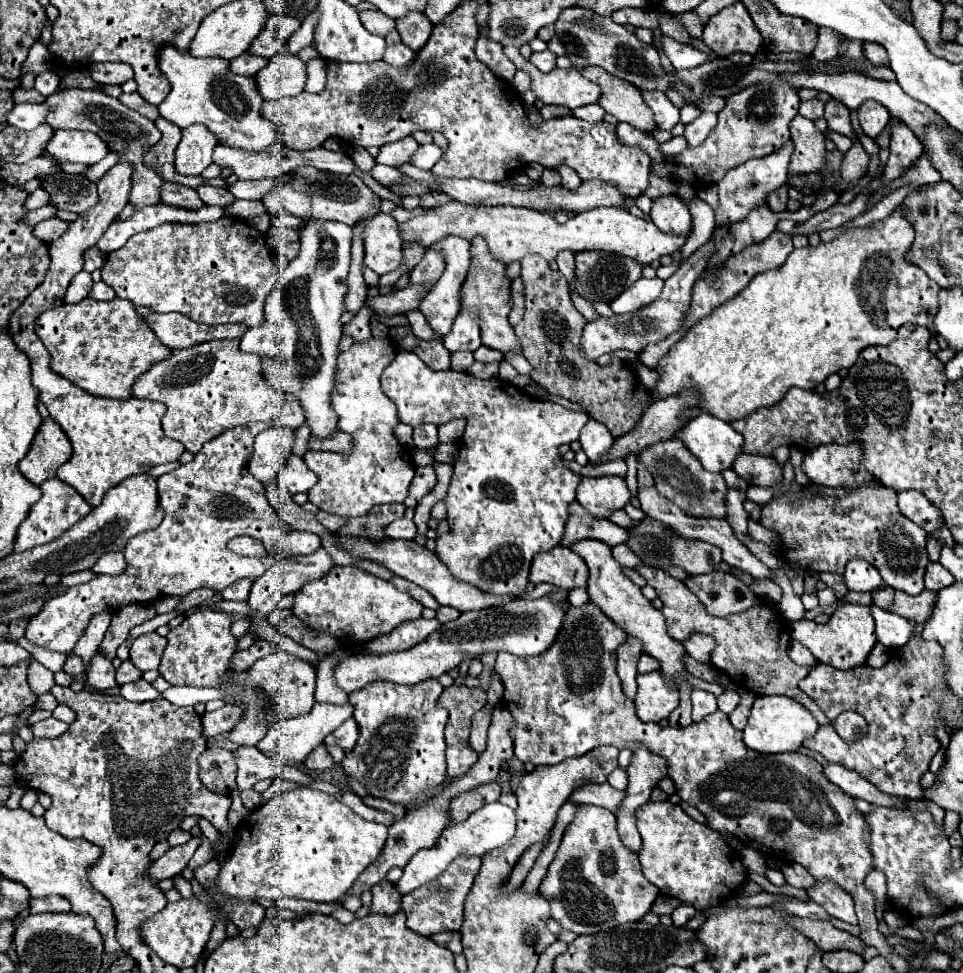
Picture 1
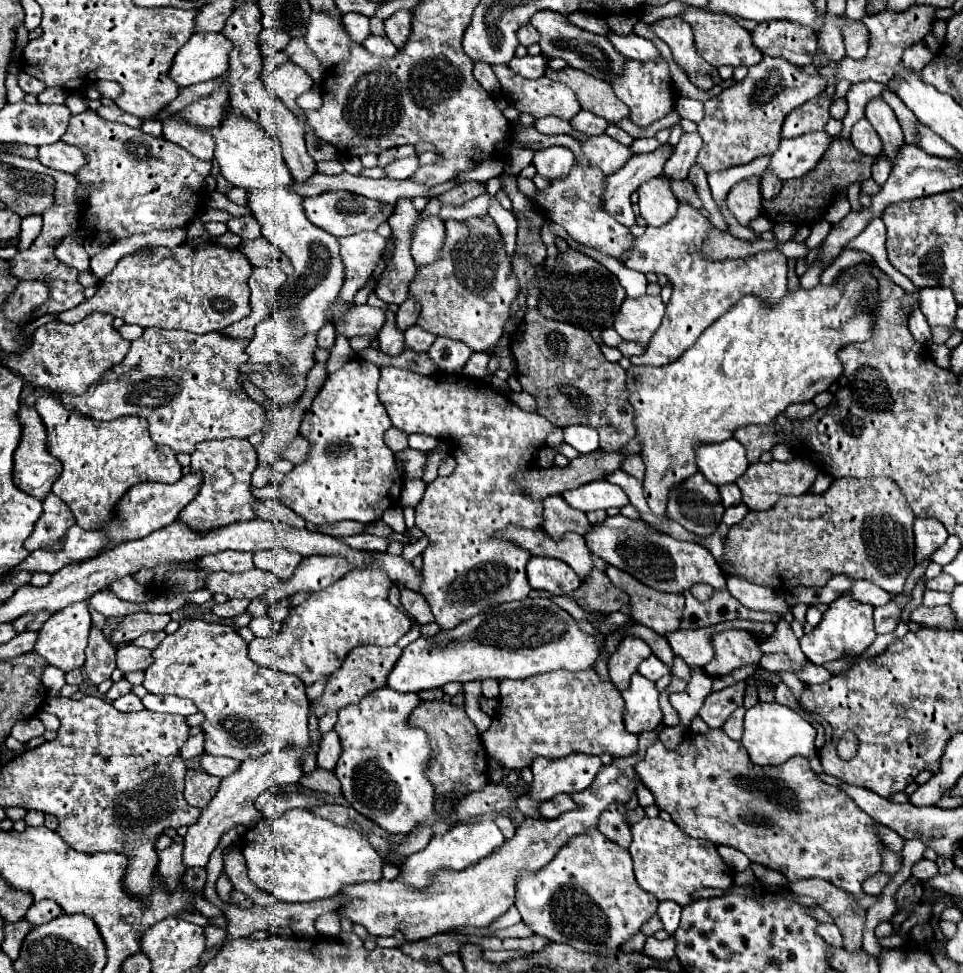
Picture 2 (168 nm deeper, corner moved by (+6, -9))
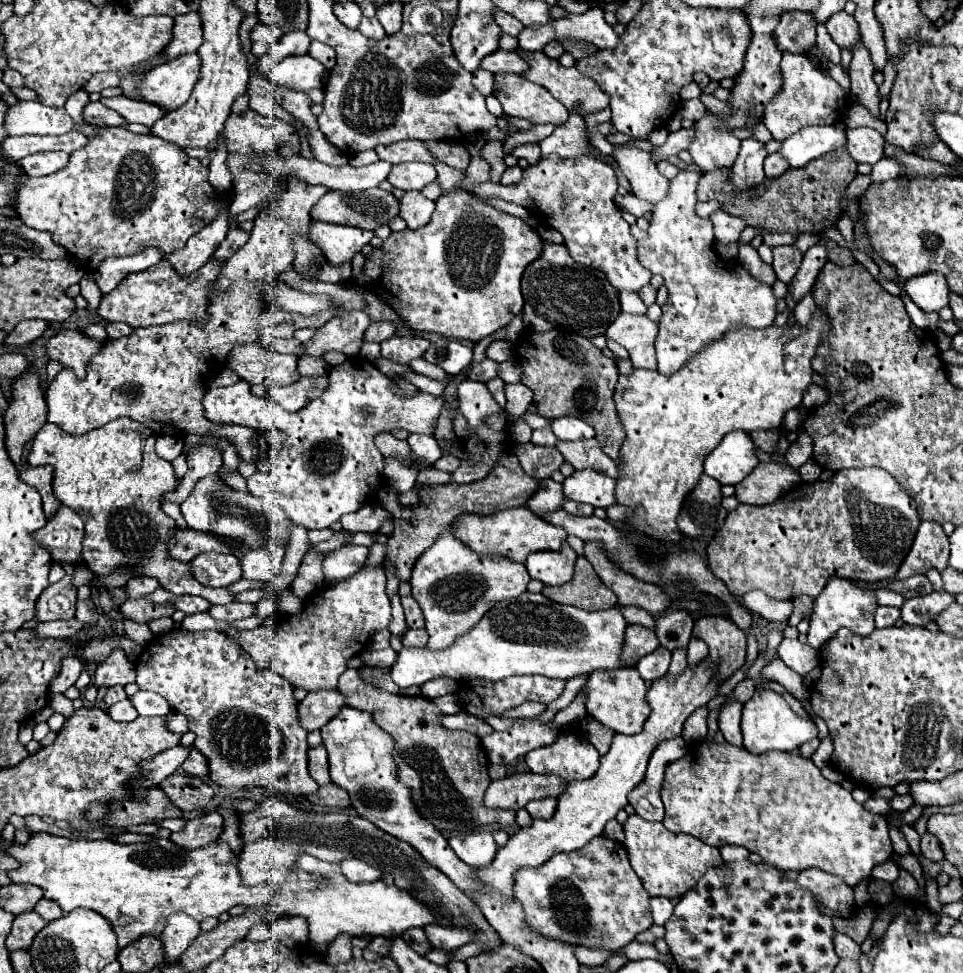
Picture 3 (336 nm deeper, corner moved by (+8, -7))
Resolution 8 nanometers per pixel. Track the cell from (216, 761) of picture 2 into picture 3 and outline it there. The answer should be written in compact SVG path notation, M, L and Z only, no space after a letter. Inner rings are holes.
M194 748L194 752L190 752L190 756L186 758L186 762L182 764L182 768L190 774L190 776L208 776L208 760L202 756L202 752L198 752Z

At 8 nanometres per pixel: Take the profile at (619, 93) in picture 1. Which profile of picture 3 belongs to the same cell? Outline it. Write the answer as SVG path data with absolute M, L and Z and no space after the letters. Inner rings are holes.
M526 52L524 54L526 62L530 64L528 72L524 72L522 76L544 86L556 100L560 100L570 112L578 112L580 116L584 114L594 114L598 110L604 110L610 106L610 98L606 92L602 92L602 88L598 88L598 84L594 84L594 80L590 80L588 76L584 76L582 72L576 70L576 66L572 68L564 68L558 60L548 58L544 52Z

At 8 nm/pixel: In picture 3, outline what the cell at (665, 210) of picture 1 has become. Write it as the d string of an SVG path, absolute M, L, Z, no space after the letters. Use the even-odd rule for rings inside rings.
M622 144L614 148L612 156L620 164L624 176L628 178L634 196L650 202L652 206L664 200L666 190L670 188L670 180L656 170L656 164L648 156L648 152Z

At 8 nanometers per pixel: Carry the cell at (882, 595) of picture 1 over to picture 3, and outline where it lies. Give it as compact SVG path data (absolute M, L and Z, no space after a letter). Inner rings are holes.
M878 606L876 608L876 628L890 628L900 618L900 608Z

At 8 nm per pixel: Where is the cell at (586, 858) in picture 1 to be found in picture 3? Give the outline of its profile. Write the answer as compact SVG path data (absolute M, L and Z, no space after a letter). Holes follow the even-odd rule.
M596 836L578 852L554 854L546 864L538 868L522 868L514 874L514 898L522 904L528 928L540 932L546 938L560 940L572 946L600 948L616 952L630 944L638 932L654 924L650 916L650 894L644 890L640 878L628 862L626 848L606 836Z

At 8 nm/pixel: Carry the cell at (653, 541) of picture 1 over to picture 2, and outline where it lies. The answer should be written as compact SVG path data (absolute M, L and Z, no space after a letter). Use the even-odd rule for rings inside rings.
M622 514L614 518L606 518L600 524L592 524L584 534L586 546L592 554L600 556L608 564L632 574L642 584L660 590L660 592L684 592L690 586L702 582L712 586L714 590L726 588L726 576L716 564L714 556L696 542L680 542L674 540L654 528L650 528L642 520L630 520Z

